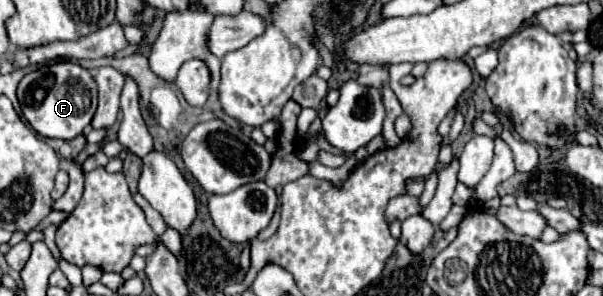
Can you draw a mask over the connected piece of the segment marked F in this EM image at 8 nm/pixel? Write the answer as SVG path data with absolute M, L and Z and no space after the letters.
M61 61L49 67L45 65L33 73L27 73L17 87L17 99L21 103L25 119L39 135L69 141L81 135L95 115L97 83L91 77L91 73L81 65L71 61Z

